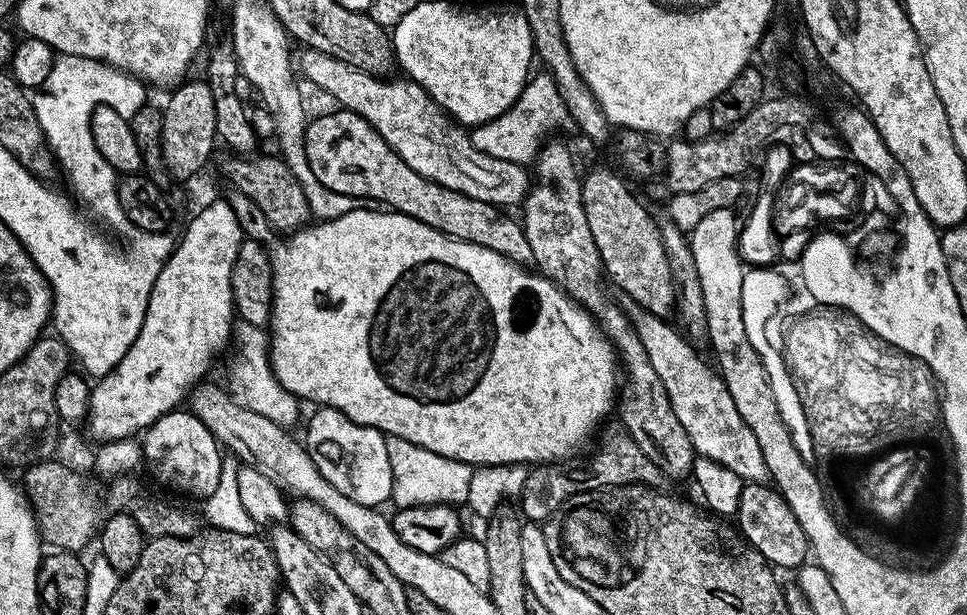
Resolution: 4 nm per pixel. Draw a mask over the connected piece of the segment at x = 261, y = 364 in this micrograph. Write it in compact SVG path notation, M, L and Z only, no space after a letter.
M237 319L232 325L231 343L236 344L236 356L240 359L240 377L236 385L230 388L230 395L237 400L243 408L254 410L254 414L262 414L262 418L270 418L278 426L286 429L293 427L292 423L300 416L301 401L287 392L278 382L278 378L272 369L272 358L270 355L270 336L264 328L250 326L250 322Z

